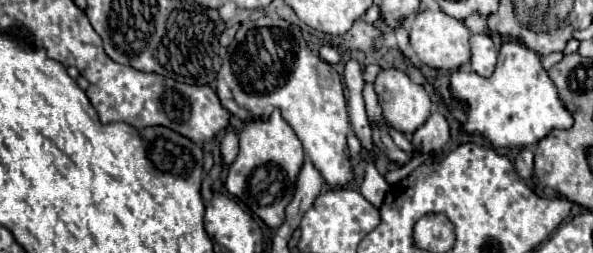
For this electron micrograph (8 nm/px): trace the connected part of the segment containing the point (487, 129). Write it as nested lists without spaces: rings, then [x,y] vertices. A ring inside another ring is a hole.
[[[506,41],[502,45],[492,77],[486,79],[474,71],[458,69],[452,73],[450,89],[454,97],[470,105],[468,121],[462,125],[462,131],[482,133],[494,147],[532,145],[552,129],[568,129],[574,123],[574,117],[560,99],[554,81],[542,67],[540,55],[520,41]]]

